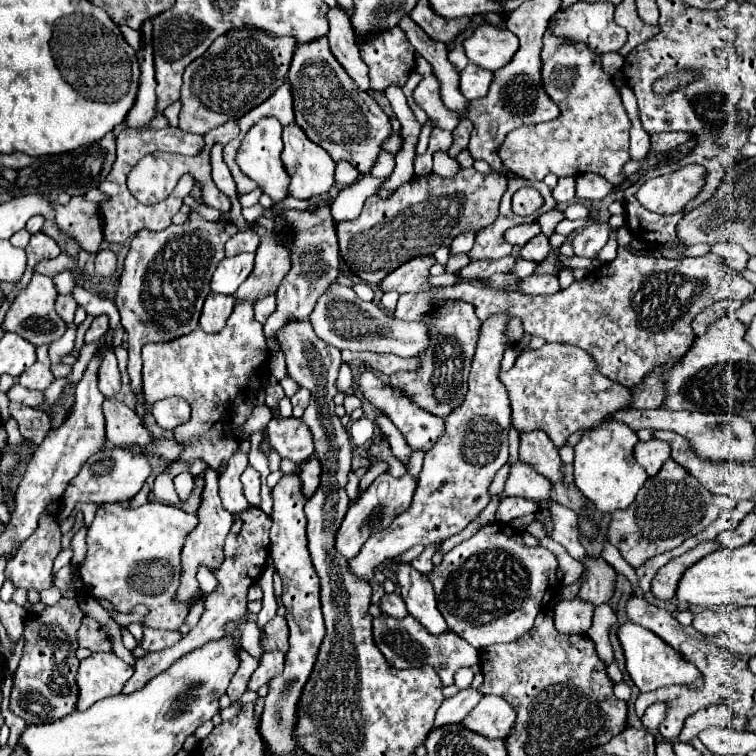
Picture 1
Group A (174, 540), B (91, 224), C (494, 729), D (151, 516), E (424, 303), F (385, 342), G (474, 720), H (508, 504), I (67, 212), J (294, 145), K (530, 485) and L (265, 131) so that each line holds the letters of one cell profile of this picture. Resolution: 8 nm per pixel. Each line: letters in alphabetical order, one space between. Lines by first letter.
A D
B I
C G
E
F
H
J
K
L

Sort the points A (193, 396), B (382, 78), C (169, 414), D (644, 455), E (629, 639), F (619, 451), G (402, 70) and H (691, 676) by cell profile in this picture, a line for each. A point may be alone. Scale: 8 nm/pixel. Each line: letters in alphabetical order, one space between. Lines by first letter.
A
B G
C
D
E H
F

